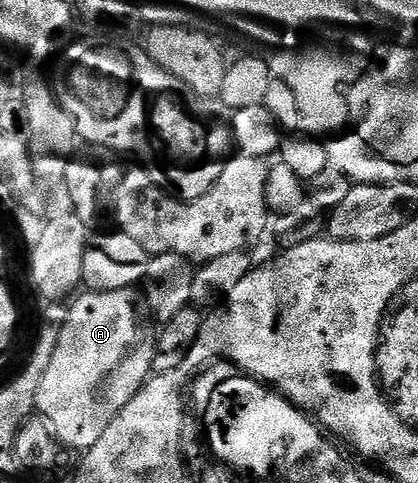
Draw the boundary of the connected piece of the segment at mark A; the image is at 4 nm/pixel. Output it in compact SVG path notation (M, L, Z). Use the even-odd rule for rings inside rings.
M131 289L87 291L80 294L74 300L76 303L72 305L63 327L58 328L59 340L53 353L53 361L49 361L45 377L41 377L41 389L35 398L35 406L38 414L51 422L57 438L70 447L72 452L86 453L93 445L97 445L101 441L101 433L105 433L116 417L131 406L133 397L152 374L150 371L155 363L157 331L147 324L148 316L141 306L140 296L138 299L135 294Z

